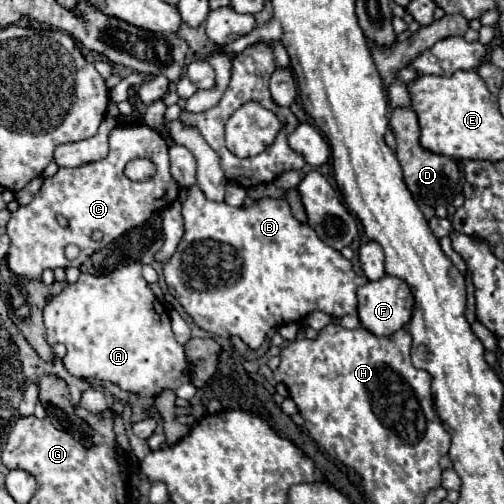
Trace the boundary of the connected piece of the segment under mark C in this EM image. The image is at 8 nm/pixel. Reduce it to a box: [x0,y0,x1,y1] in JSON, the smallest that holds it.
[6,126,178,278]

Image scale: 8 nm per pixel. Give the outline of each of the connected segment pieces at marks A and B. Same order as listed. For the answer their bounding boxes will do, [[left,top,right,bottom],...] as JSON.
[[44,262,188,398],[164,186,366,350]]

